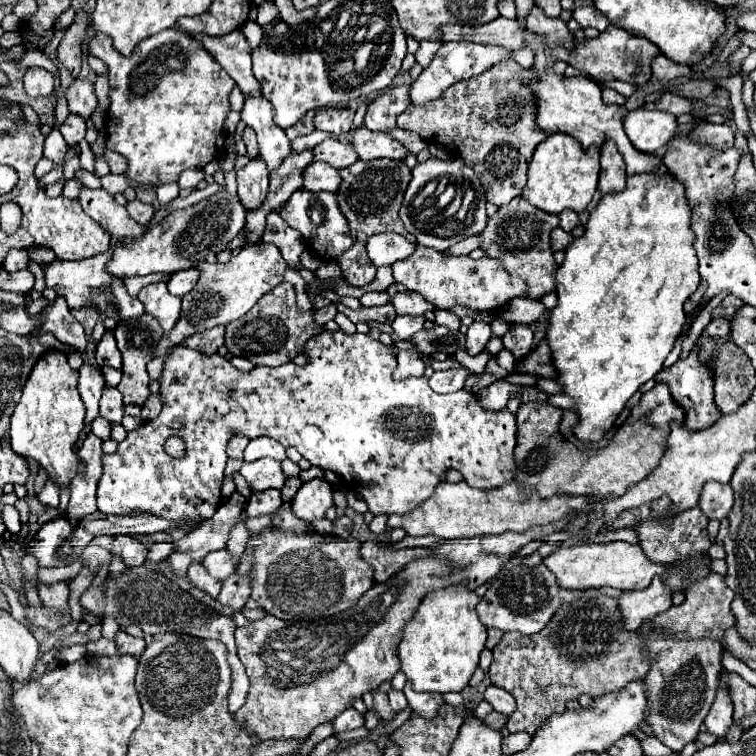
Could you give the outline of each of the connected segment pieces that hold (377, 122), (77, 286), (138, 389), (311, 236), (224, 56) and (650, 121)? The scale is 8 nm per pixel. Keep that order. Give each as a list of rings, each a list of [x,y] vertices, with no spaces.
[[[410,84],[392,86],[384,94],[378,94],[366,112],[364,126],[370,130],[390,130],[396,126],[396,116],[410,106]]]
[[[110,250],[84,260],[54,260],[44,266],[46,286],[64,296],[70,308],[82,308],[88,304],[90,288],[110,284],[112,276],[104,270],[106,260],[110,260]]]
[[[142,314],[138,320],[126,320],[126,324],[118,322],[118,326],[114,330],[114,338],[118,342],[118,350],[122,352],[122,360],[124,360],[122,382],[118,384],[118,390],[124,396],[124,404],[142,406],[146,402],[146,398],[150,396],[150,390],[148,390],[150,378],[148,378],[148,372],[146,372],[146,362],[152,360],[154,344],[160,340],[162,334],[164,332],[162,332],[160,324],[152,316],[146,316],[146,314]]]
[[[300,188],[280,208],[280,216],[290,228],[296,228],[304,236],[306,246],[322,262],[336,260],[342,252],[346,252],[352,246],[352,236],[350,236],[350,230],[348,230],[348,222],[338,208],[334,192],[308,192],[308,190]]]
[[[234,30],[226,36],[194,36],[198,38],[208,52],[218,60],[218,64],[236,80],[244,96],[262,96],[260,84],[252,74],[252,48],[248,46],[244,34]]]
[[[632,110],[624,118],[630,142],[642,152],[656,152],[676,136],[676,116],[662,110]]]

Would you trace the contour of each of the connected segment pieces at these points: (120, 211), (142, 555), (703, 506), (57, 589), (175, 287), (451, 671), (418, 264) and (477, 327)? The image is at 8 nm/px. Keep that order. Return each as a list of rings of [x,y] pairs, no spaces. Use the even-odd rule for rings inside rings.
[[[82,187],[79,194],[79,202],[86,214],[94,218],[98,224],[106,228],[106,232],[112,234],[112,238],[132,238],[136,234],[144,232],[144,226],[140,226],[124,206],[118,206],[114,198],[104,192],[102,188],[91,189]]]
[[[116,536],[110,552],[112,556],[120,556],[126,566],[140,566],[146,560],[148,548],[134,536]]]
[[[714,480],[704,484],[698,508],[708,518],[716,518],[716,520],[726,518],[732,504],[734,504],[734,492],[732,492],[730,484],[722,484],[722,482],[714,482]]]
[[[68,582],[38,584],[38,594],[44,606],[52,606],[60,610],[68,606]]]
[[[190,268],[190,270],[176,272],[176,274],[172,274],[170,280],[168,280],[168,290],[170,290],[170,294],[174,294],[174,296],[184,296],[184,294],[188,294],[188,292],[196,286],[198,278],[200,278],[198,268]]]
[[[462,584],[448,586],[430,592],[406,622],[398,642],[398,658],[400,670],[416,692],[462,692],[468,686],[486,644],[486,626],[474,610],[478,602],[480,598]]]
[[[418,246],[410,258],[394,264],[392,270],[394,270],[394,280],[398,284],[422,294],[436,308],[446,308],[446,310],[460,304],[472,310],[496,312],[502,306],[506,306],[512,298],[526,296],[526,284],[518,276],[510,276],[502,268],[502,264],[490,258],[472,260],[468,256],[444,256],[442,252]]]
[[[472,322],[468,332],[466,332],[466,344],[468,344],[468,350],[470,350],[470,356],[476,356],[484,350],[486,342],[490,340],[492,332],[490,332],[490,326],[486,322]]]

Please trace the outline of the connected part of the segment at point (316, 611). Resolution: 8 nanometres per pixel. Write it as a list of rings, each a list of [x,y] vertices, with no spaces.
[[[264,528],[254,534],[248,544],[252,552],[252,598],[260,604],[260,608],[280,620],[316,620],[334,616],[352,608],[360,596],[374,586],[374,570],[360,556],[360,542],[356,538],[342,540],[332,534],[296,534],[282,528]]]

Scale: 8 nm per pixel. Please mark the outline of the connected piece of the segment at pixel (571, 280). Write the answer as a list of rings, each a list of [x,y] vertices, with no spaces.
[[[634,174],[628,176],[628,186],[626,192],[620,192],[618,196],[604,196],[598,206],[592,210],[588,224],[584,226],[584,236],[576,238],[570,248],[566,250],[566,258],[564,264],[556,270],[554,278],[556,278],[556,294],[558,294],[558,304],[556,308],[550,310],[548,314],[548,324],[546,324],[546,340],[552,352],[552,362],[556,368],[556,382],[562,388],[562,394],[570,396],[574,400],[574,412],[578,414],[578,424],[574,426],[574,436],[580,442],[598,442],[604,438],[604,434],[612,428],[612,424],[616,422],[618,414],[624,410],[626,402],[632,398],[632,394],[650,378],[654,378],[660,370],[662,364],[666,360],[666,356],[670,354],[670,350],[674,348],[676,338],[682,332],[682,326],[686,322],[686,314],[682,310],[684,302],[688,300],[688,296],[698,288],[700,284],[700,276],[698,276],[698,258],[696,252],[692,248],[694,242],[694,234],[690,232],[690,206],[686,204],[686,196],[684,196],[684,188],[682,184],[674,178],[674,176],[656,176],[656,174]]]

